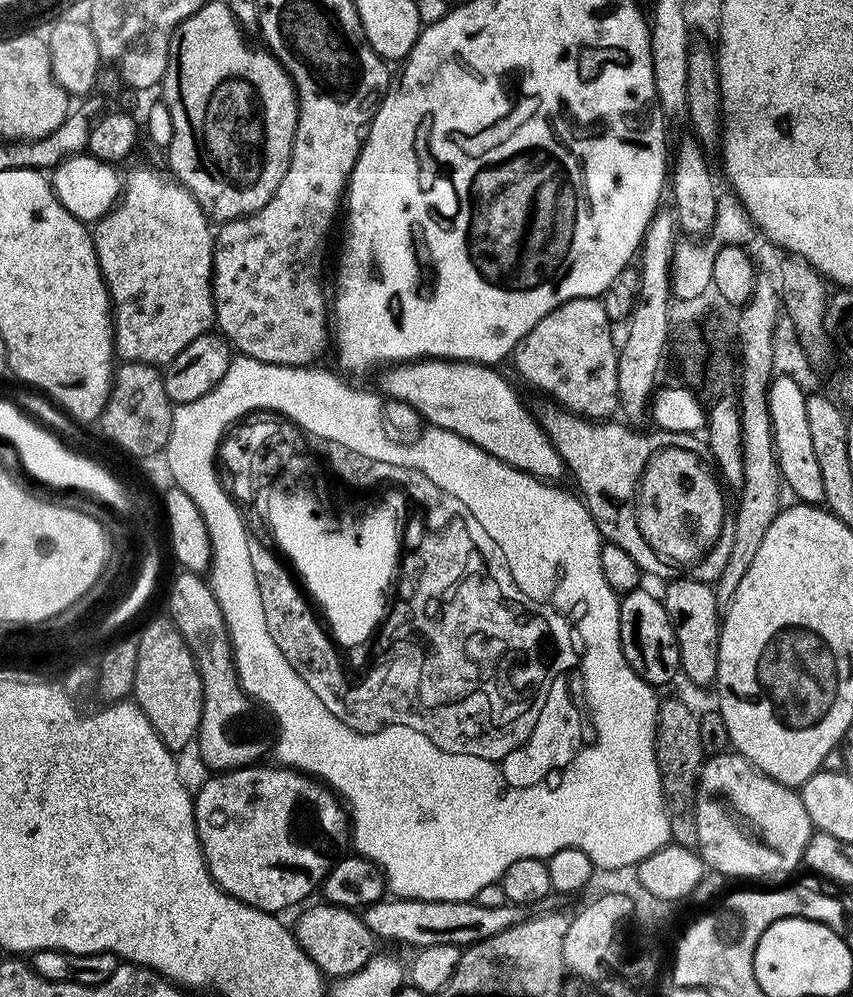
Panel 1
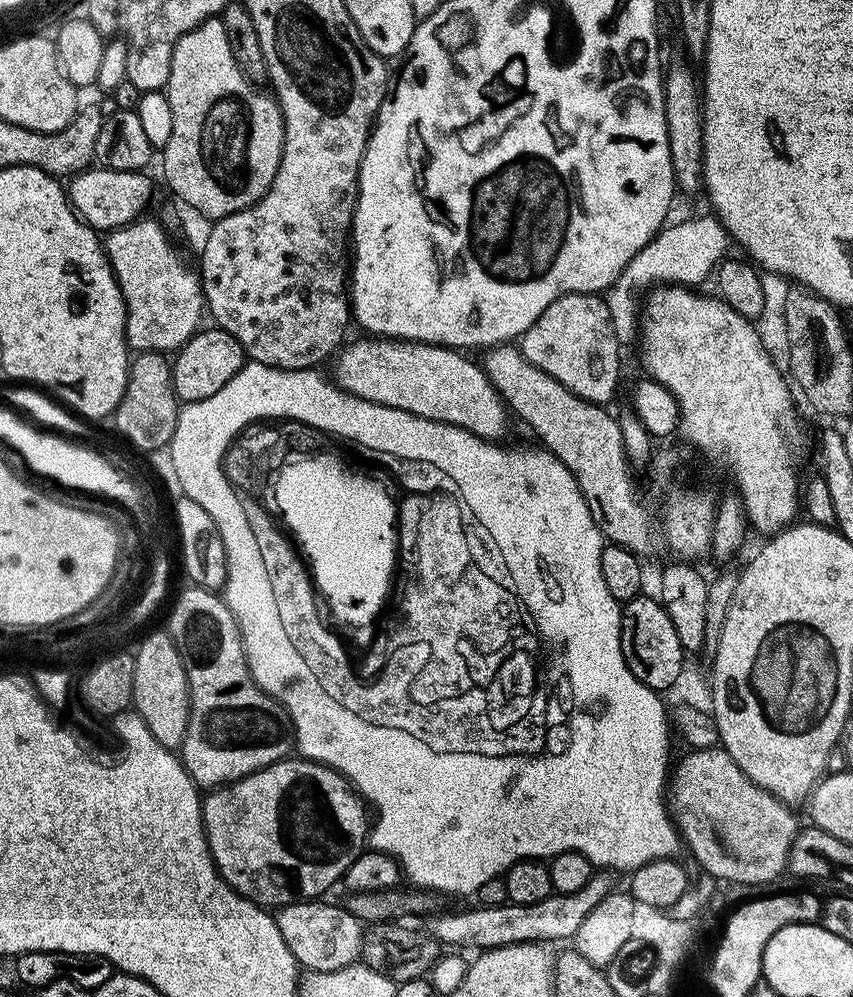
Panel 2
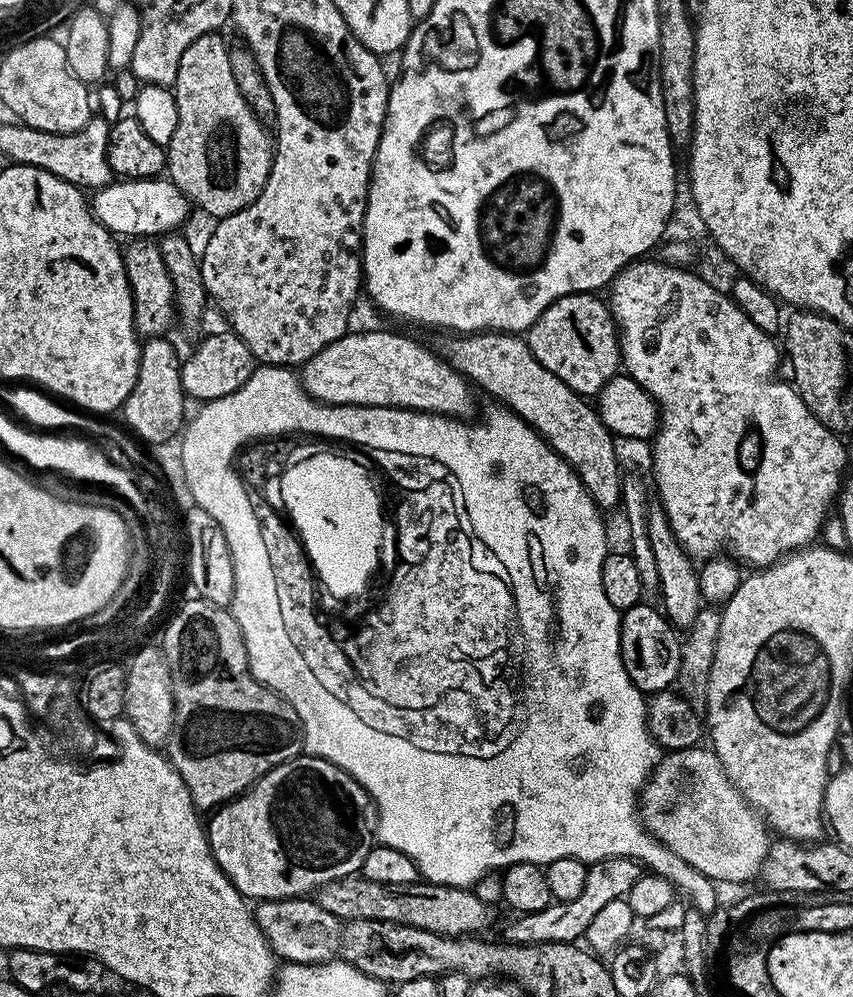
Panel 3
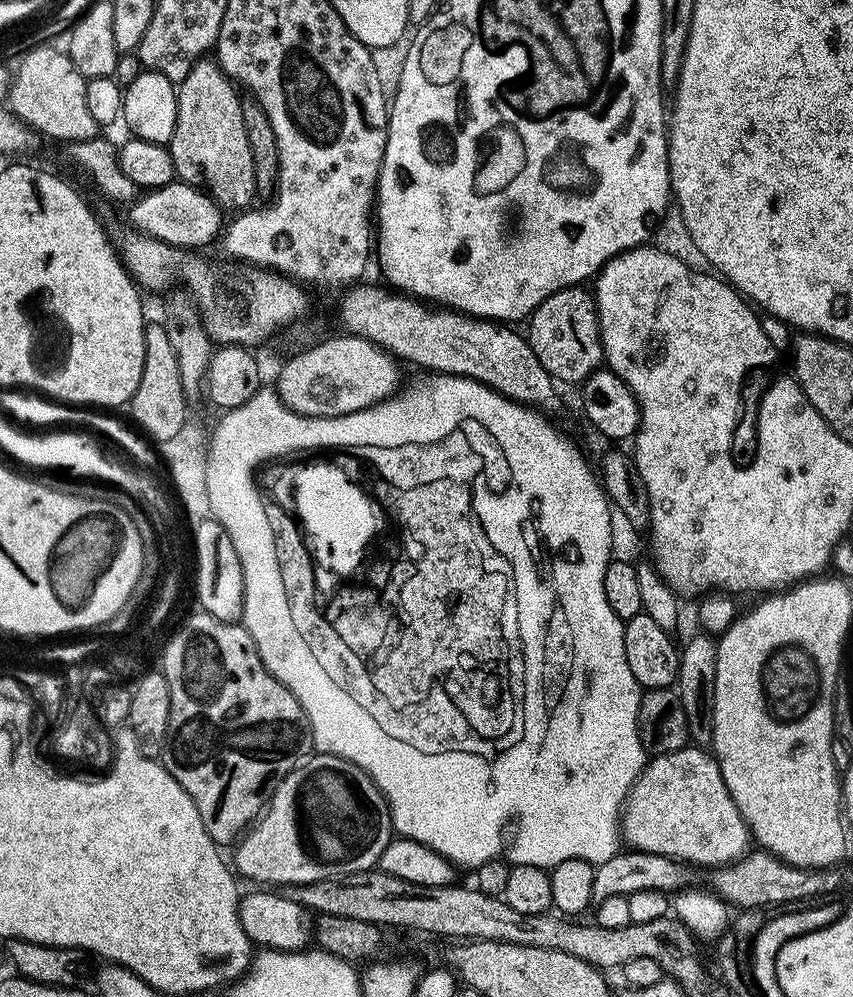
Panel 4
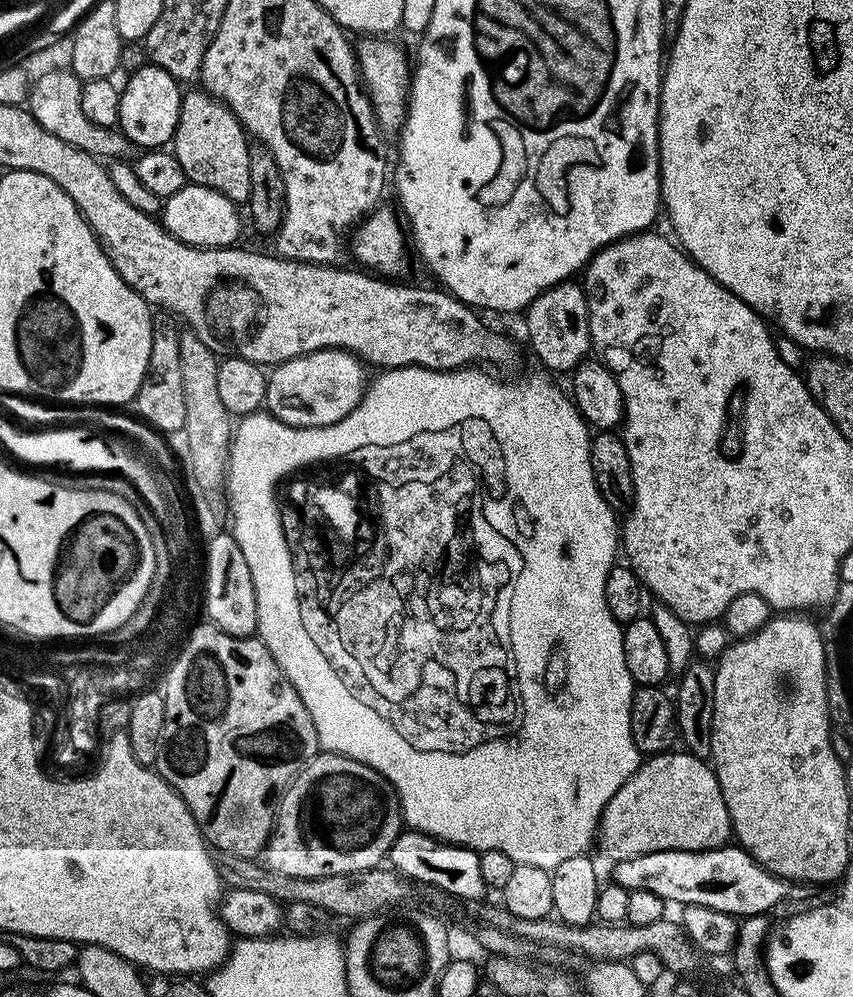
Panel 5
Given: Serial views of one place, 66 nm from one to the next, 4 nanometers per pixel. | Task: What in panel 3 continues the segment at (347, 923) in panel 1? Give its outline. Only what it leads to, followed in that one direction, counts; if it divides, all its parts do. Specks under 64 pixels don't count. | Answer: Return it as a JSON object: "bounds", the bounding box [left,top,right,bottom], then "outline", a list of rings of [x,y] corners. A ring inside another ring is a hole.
{"bounds":[254,899,342,964],"outline":[[[315,899],[262,900],[255,905],[254,915],[256,925],[281,961],[289,964],[326,964],[337,959],[342,922],[334,914],[322,910]]]}

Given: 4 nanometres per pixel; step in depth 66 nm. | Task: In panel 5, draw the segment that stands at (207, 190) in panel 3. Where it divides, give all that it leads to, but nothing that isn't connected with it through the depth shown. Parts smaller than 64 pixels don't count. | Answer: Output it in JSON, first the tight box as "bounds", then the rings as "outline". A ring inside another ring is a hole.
{"bounds":[170,90,250,202],"outline":[[[207,90],[199,91],[185,91],[181,95],[178,126],[170,141],[170,150],[178,158],[182,170],[186,170],[188,183],[218,190],[218,194],[237,202],[247,201],[250,194],[250,140],[246,129],[222,100]]]}

